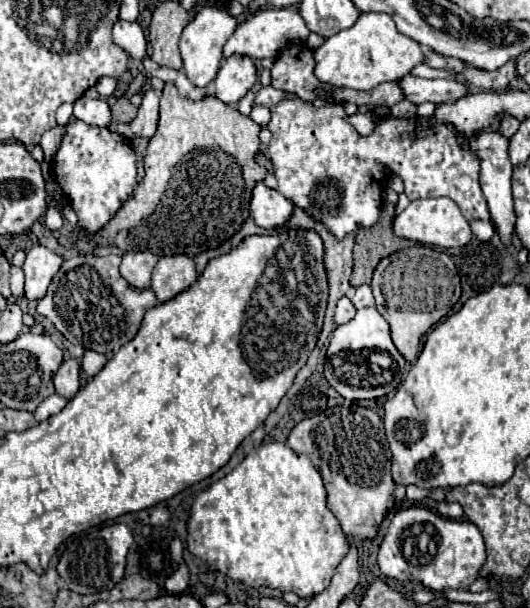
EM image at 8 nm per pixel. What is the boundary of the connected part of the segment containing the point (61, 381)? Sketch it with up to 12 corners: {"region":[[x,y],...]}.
{"region":[[67,357],[53,377],[55,393],[73,399],[79,363]]}

